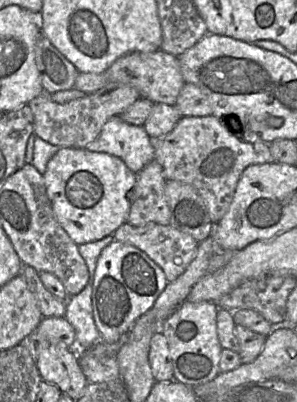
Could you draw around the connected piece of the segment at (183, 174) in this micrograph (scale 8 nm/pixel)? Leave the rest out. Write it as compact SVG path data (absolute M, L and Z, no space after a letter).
M212 114L182 116L172 131L154 140L154 148L155 160L163 167L166 179L194 186L202 196L213 224L229 210L243 171L252 164L274 161L269 143L239 140Z

